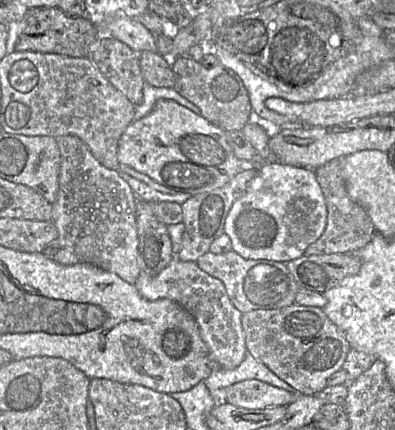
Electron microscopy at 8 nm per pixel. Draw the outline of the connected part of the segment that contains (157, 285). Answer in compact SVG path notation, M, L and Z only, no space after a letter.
M174 259L157 275L140 272L134 286L143 298L149 301L170 299L195 318L214 367L230 370L244 360L247 348L241 324L242 313L230 301L223 283L201 270L196 262Z

